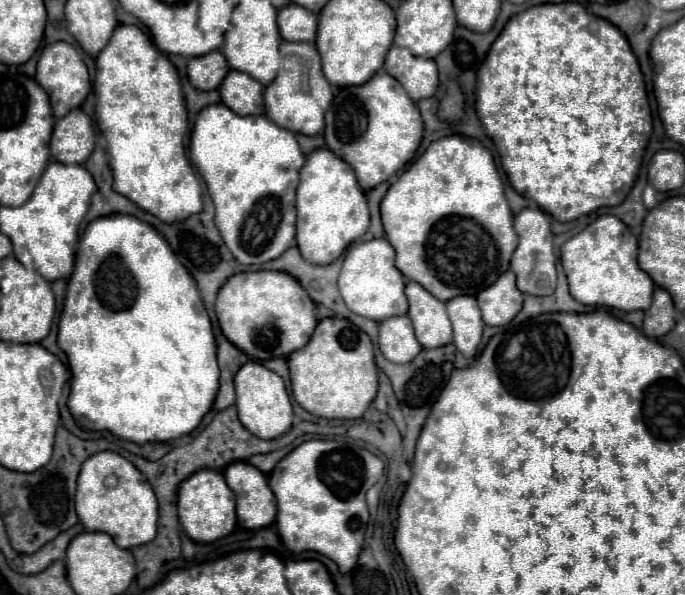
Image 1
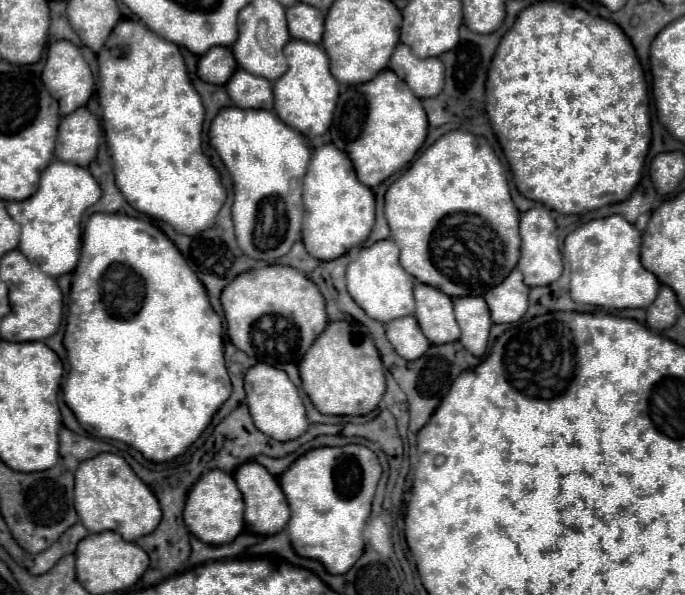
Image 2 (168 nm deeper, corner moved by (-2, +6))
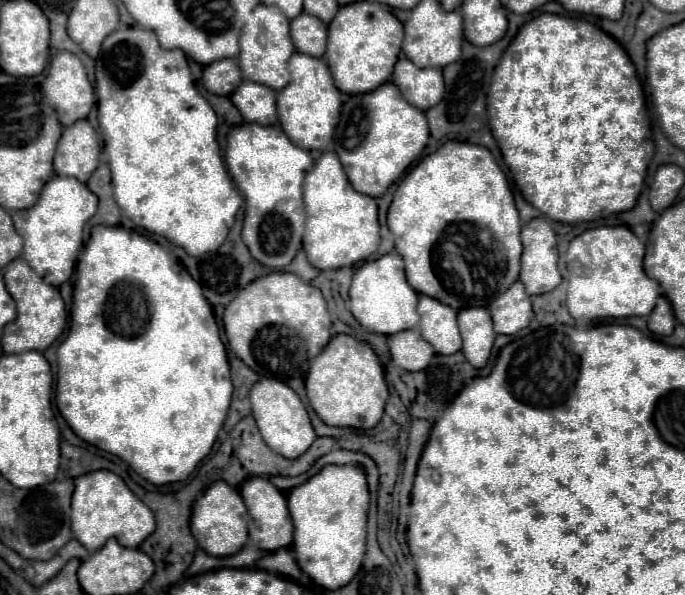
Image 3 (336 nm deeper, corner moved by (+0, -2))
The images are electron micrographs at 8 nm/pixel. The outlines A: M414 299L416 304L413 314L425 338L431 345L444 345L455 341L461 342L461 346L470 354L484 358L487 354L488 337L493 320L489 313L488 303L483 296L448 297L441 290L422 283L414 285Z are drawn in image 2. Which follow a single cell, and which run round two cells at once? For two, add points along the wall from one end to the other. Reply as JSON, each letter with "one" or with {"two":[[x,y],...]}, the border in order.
{"A":{"two":[[451,297],[454,317],[460,330],[459,340]]}}

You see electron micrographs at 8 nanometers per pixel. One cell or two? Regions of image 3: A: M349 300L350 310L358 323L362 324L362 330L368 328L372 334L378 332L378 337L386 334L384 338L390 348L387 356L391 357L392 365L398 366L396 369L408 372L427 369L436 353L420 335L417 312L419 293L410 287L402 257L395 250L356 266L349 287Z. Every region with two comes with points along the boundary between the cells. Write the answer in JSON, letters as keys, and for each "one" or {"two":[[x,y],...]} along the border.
{"A":{"two":[[417,328],[401,329],[385,338]]}}

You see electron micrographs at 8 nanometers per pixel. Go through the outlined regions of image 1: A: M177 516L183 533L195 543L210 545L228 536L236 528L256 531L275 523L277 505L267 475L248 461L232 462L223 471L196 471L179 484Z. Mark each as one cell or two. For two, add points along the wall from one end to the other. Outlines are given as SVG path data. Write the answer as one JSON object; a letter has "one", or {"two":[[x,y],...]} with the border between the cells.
{"A":{"two":[[223,471],[225,483],[234,496],[234,510],[238,526]]}}

